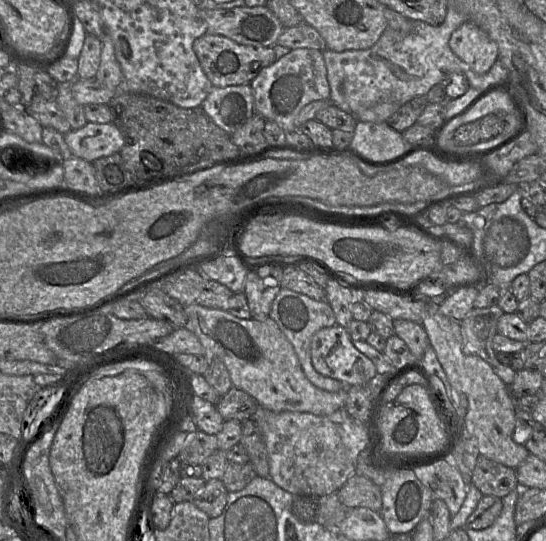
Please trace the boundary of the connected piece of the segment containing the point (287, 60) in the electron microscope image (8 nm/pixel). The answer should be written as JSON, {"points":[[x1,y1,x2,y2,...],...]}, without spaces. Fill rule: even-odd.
{"points":[[312,48,292,49,273,64,263,68,250,86,254,95,255,113,265,120,274,121,285,132,297,129,295,118,304,106,312,101,330,99,323,53]]}

